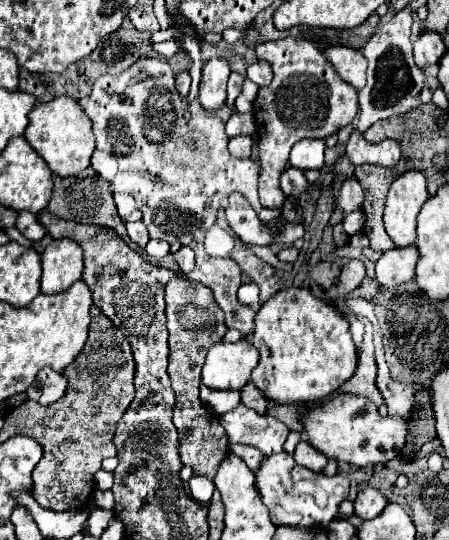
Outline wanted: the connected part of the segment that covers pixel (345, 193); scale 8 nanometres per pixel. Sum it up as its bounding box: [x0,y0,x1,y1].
[336,180,364,214]

